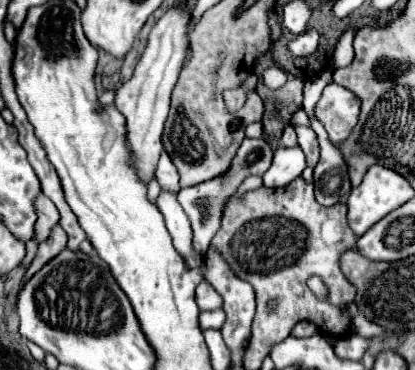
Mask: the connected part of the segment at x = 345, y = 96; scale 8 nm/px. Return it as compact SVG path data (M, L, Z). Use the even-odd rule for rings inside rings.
M330 82L322 92L314 114L324 124L330 140L340 146L358 122L360 98L348 88Z

